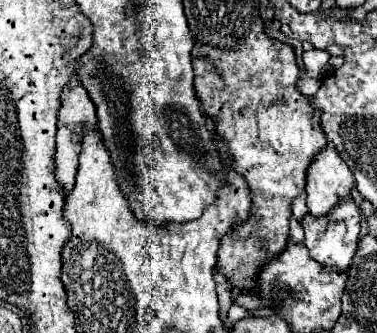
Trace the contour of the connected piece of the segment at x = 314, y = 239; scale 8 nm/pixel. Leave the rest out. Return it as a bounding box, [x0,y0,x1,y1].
[302,199,360,271]

